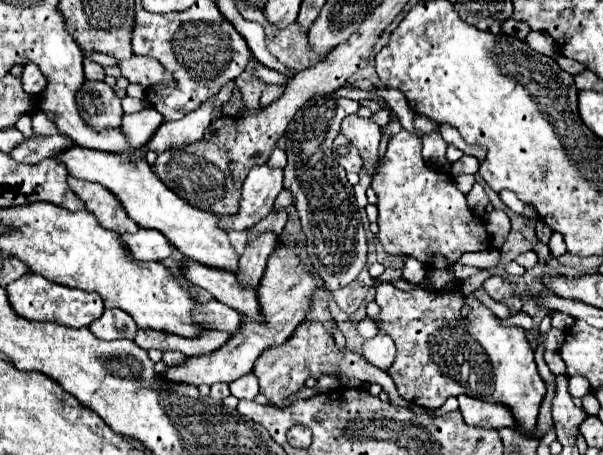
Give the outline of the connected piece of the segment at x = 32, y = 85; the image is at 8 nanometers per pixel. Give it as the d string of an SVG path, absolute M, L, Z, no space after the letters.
M27 62L25 68L23 68L23 90L27 94L39 94L39 92L45 90L45 86L47 86L45 76L39 72L37 64Z

